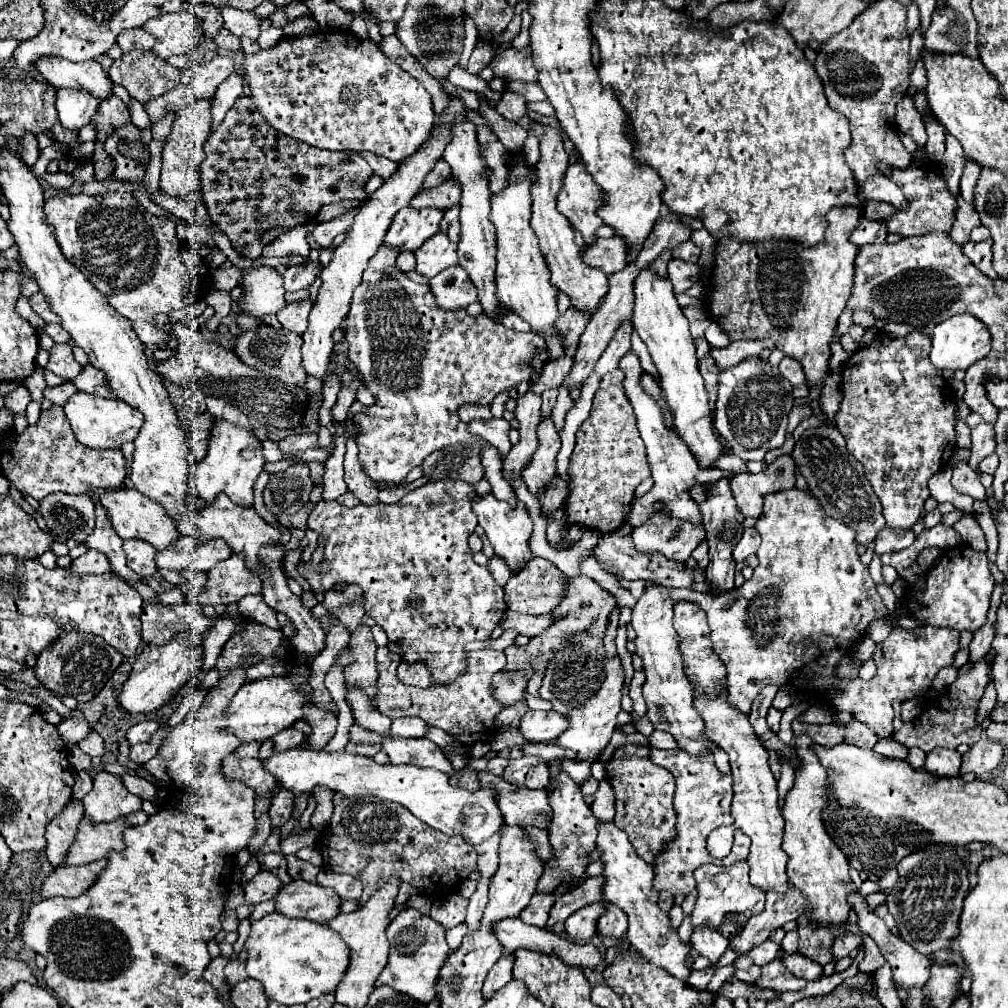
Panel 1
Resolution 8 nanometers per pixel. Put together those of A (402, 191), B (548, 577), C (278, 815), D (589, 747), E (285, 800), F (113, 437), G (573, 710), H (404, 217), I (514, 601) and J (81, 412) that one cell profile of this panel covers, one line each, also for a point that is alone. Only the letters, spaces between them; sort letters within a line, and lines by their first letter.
A
B I
C E
D G
F J
H

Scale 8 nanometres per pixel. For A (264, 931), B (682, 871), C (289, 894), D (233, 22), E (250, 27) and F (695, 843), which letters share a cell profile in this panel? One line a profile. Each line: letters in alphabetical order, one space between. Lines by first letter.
A
B F
C
D E

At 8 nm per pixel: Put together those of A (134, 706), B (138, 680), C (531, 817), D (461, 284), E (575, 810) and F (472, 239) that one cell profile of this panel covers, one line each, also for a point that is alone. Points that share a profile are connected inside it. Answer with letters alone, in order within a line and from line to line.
A B
C
D
E
F

